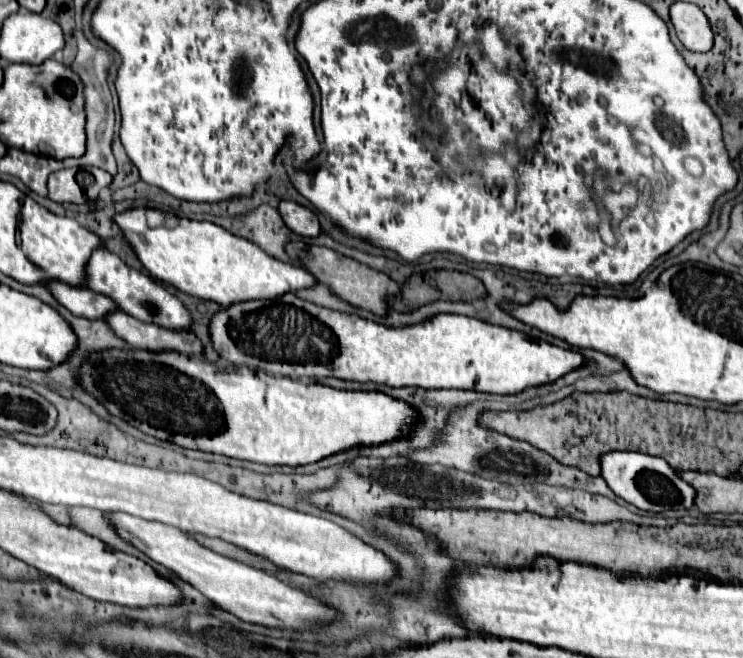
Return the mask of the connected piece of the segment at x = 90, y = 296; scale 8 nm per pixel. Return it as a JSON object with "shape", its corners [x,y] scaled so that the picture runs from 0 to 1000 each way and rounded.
{"shape":[[[81,426],[59,429],[59,435],[75,453],[78,462],[92,468],[102,480],[132,486],[140,477],[145,477],[145,471],[156,471],[156,462],[148,453],[129,447],[118,438],[105,438],[105,435],[94,435],[94,432],[89,435],[89,429],[81,429]]]}

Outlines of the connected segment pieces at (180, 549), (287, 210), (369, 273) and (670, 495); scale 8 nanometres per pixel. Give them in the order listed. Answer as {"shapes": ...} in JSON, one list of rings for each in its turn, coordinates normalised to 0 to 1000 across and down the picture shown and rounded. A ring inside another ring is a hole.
{"shapes":[[[[164,778],[148,781],[148,799],[175,830],[180,830],[191,842],[197,842],[202,851],[221,860],[231,872],[237,872],[245,884],[253,884],[256,891],[261,891],[291,924],[304,927],[320,936],[323,942],[355,948],[355,951],[371,951],[371,954],[406,954],[409,948],[433,945],[450,936],[447,927],[436,924],[431,915],[412,906],[409,900],[382,888],[371,875],[345,866],[315,848],[291,842],[280,836],[277,830],[272,830],[269,824],[264,824],[261,818],[256,818],[245,805],[237,805],[215,793],[199,793]]],[[[382,304],[382,307],[377,307],[374,319],[377,319],[377,328],[382,331],[385,343],[393,353],[412,359],[412,362],[425,362],[433,356],[433,343],[428,337],[428,328],[417,316]]],[[[417,374],[415,377],[415,389],[406,395],[406,404],[431,429],[431,432],[439,432],[444,435],[447,447],[479,468],[487,468],[487,471],[495,471],[495,474],[503,474],[509,480],[517,480],[520,477],[520,459],[517,453],[522,447],[536,447],[538,435],[536,429],[530,429],[528,422],[522,422],[520,416],[487,401],[487,398],[479,398],[458,383],[450,383],[444,377],[431,377],[431,374]]],[[[818,687],[808,693],[808,723],[818,742],[837,760],[853,766],[869,778],[894,778],[894,775],[926,775],[934,769],[934,748],[921,729],[910,726],[910,714],[880,693],[864,687]]]]}

